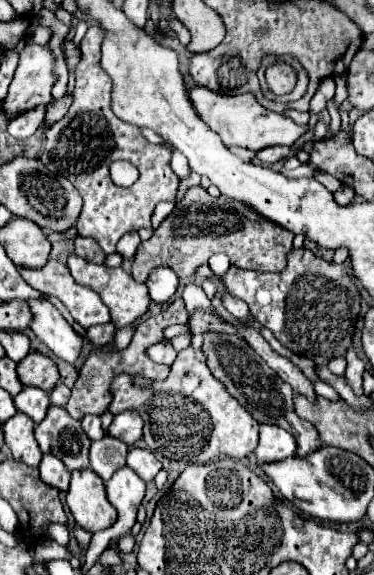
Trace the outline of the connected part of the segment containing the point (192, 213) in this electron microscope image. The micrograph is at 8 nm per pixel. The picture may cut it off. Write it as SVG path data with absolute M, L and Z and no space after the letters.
M196 186L190 188L186 196L174 206L170 216L154 230L152 238L140 242L132 262L132 276L138 282L146 282L154 268L168 266L180 278L188 278L198 266L208 264L208 258L216 252L224 252L238 268L280 272L286 266L286 256L292 250L292 240L294 234L284 232L284 228L254 214L244 204L238 204L226 196L212 198L204 188Z

